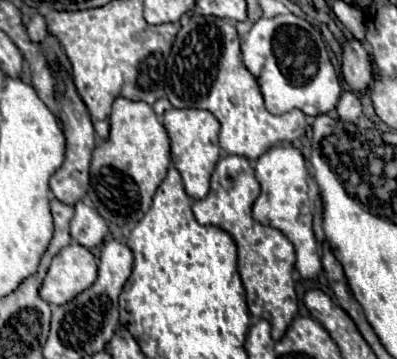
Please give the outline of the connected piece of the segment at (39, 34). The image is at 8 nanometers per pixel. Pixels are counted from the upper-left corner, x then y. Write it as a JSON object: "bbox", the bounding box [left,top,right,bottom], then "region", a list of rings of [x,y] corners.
{"bbox":[26,16,46,42],"region":[[[34,16],[30,22],[28,22],[28,26],[26,26],[26,30],[28,30],[28,36],[30,36],[30,40],[32,42],[42,42],[44,38],[46,38],[46,22],[44,22],[44,18],[42,16]]]}

